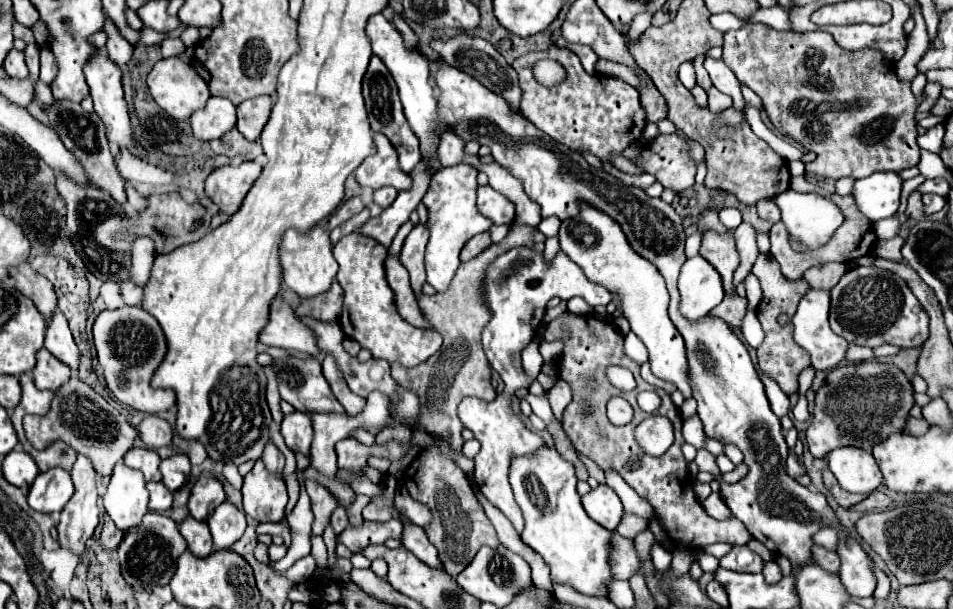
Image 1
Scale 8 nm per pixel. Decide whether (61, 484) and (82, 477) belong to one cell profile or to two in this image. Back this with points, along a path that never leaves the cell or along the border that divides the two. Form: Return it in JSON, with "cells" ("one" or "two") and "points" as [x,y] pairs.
{"cells":"two","points":[[60,513],[64,509],[64,506],[66,506],[66,504],[68,503],[68,500],[72,498],[75,492],[75,488],[69,471]]}

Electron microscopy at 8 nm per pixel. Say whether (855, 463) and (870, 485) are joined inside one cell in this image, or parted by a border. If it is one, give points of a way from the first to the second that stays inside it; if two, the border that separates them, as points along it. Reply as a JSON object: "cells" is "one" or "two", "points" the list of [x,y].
{"cells":"one","points":[[860,485]]}

